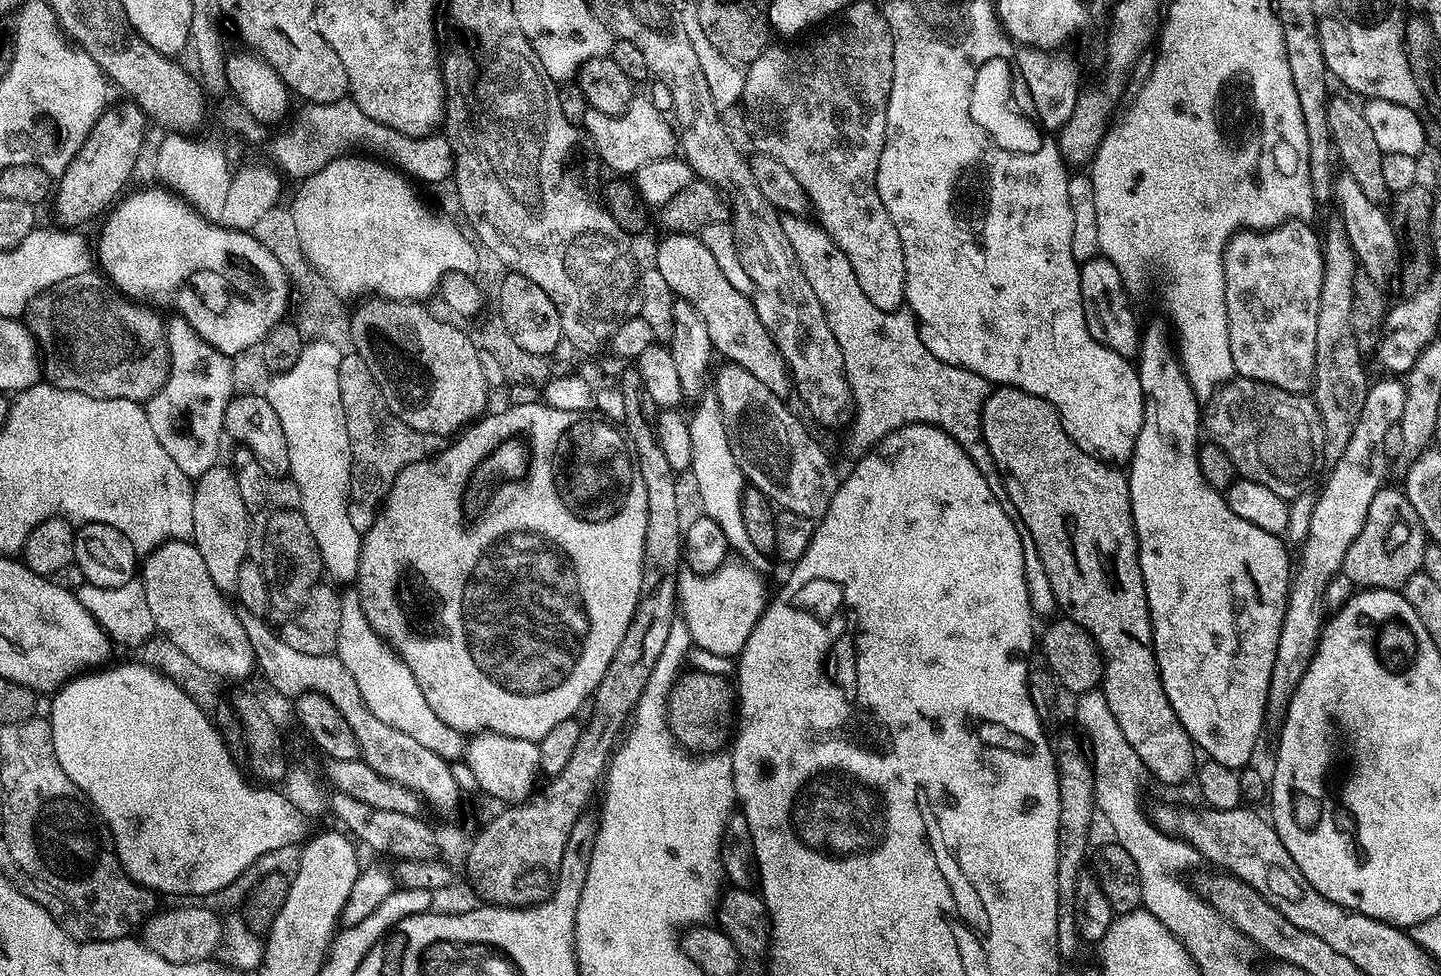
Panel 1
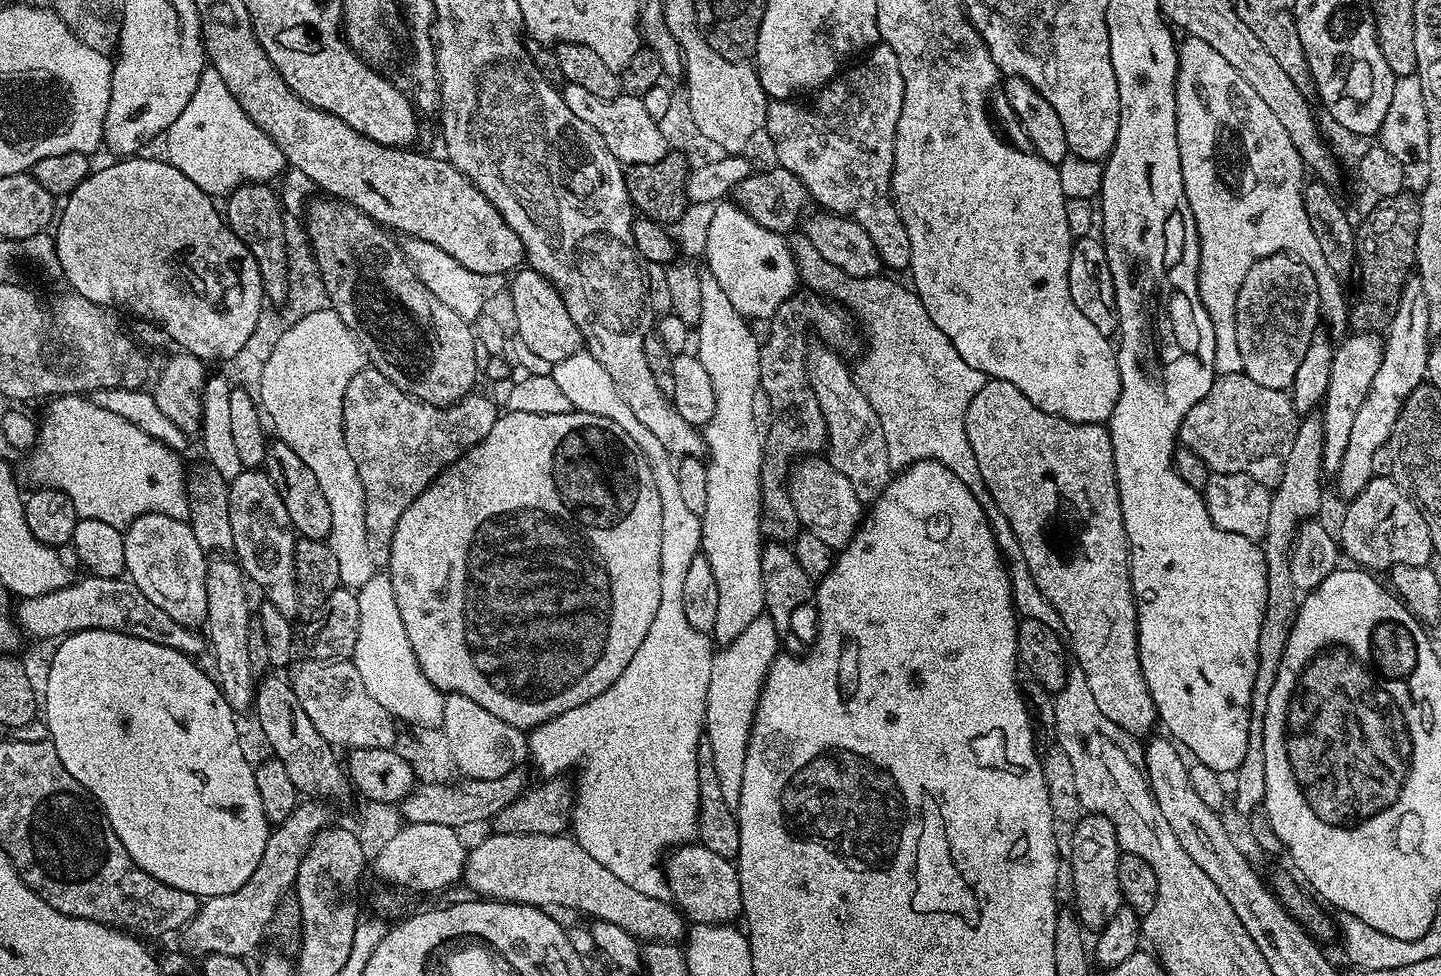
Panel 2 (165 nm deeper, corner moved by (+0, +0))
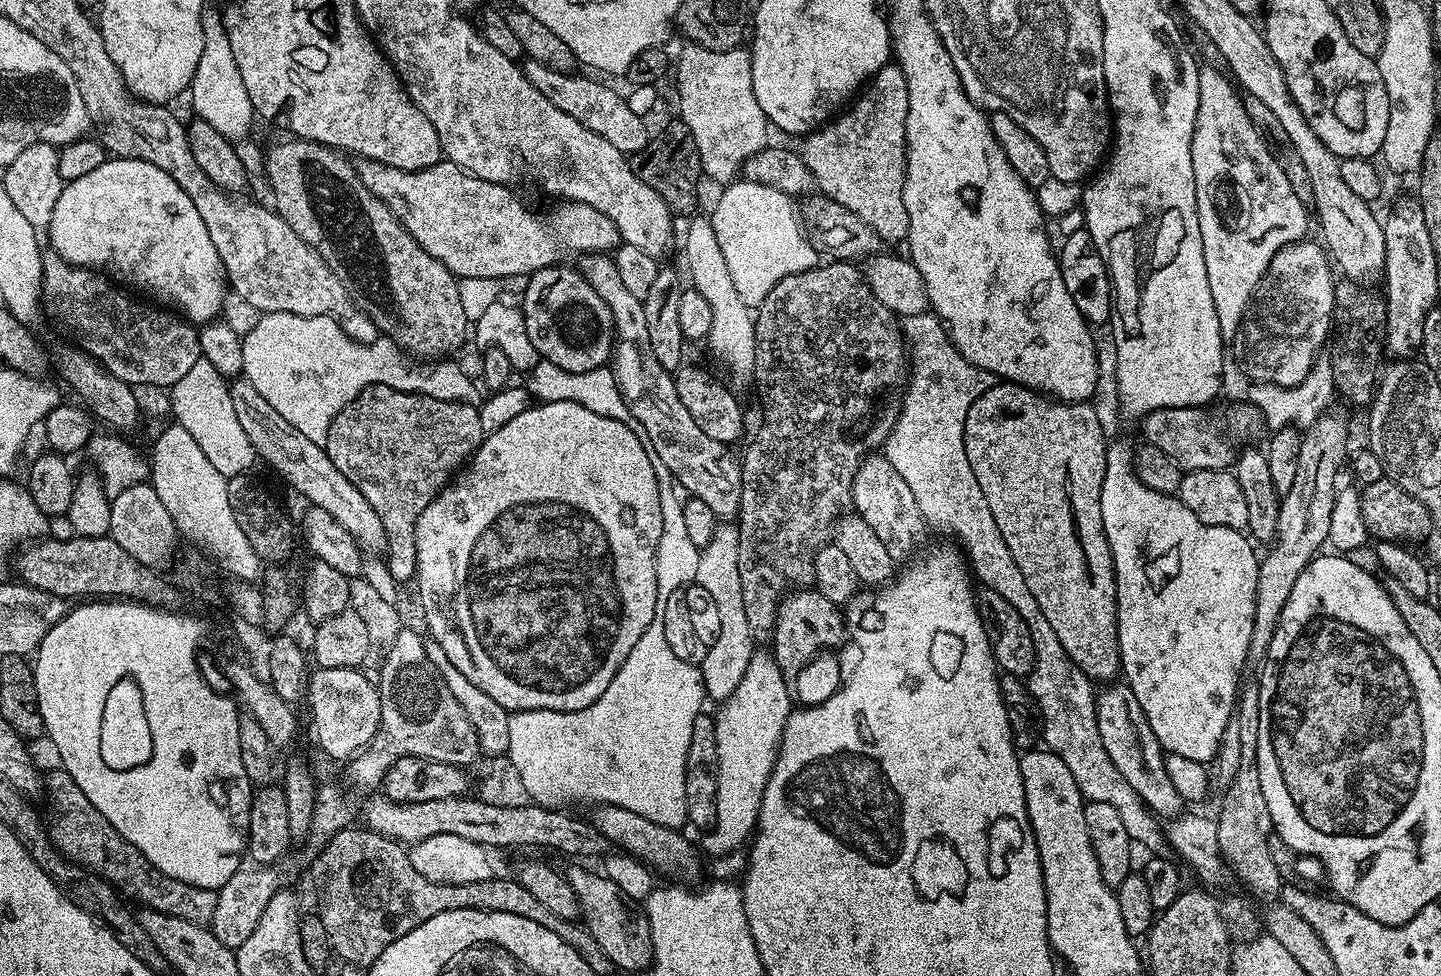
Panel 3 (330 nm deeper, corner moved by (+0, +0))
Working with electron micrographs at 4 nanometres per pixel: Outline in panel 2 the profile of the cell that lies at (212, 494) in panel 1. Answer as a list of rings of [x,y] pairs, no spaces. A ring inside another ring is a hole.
[[[235,559],[208,561],[208,577],[206,582],[206,602],[208,603],[208,618],[206,621],[206,640],[210,645],[210,656],[216,663],[215,675],[224,701],[237,714],[253,707],[256,699],[256,685],[258,678],[251,672],[249,659],[249,643],[247,634],[254,620],[254,612],[248,609],[249,581],[243,569]]]

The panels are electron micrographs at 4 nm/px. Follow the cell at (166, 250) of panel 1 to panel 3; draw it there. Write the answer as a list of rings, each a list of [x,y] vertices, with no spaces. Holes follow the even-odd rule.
[[[105,158],[98,170],[67,181],[54,206],[48,234],[51,249],[68,264],[101,270],[125,285],[141,288],[156,296],[157,303],[179,309],[193,325],[203,326],[221,315],[226,277],[210,234],[206,234],[206,226],[202,218],[198,218],[190,194],[186,194],[166,170],[158,170],[158,166],[150,166],[150,162]]]

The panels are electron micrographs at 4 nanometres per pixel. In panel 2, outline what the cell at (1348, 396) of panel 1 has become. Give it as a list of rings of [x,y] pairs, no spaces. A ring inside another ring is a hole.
[[[1308,414],[1299,421],[1290,458],[1280,483],[1275,485],[1271,493],[1270,524],[1262,539],[1266,562],[1266,614],[1262,614],[1262,630],[1258,630],[1258,674],[1254,674],[1252,691],[1252,696],[1260,696],[1260,704],[1270,702],[1270,689],[1274,687],[1274,678],[1278,678],[1278,666],[1282,662],[1282,654],[1286,654],[1286,642],[1290,638],[1290,630],[1294,630],[1300,609],[1301,597],[1290,574],[1291,550],[1301,521],[1313,519],[1320,508],[1320,476],[1323,467],[1322,419],[1319,415]]]

